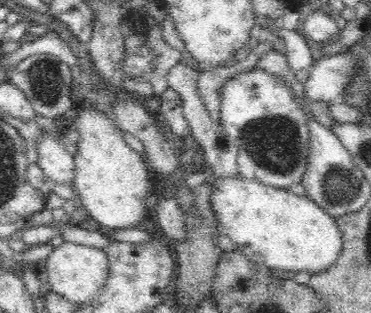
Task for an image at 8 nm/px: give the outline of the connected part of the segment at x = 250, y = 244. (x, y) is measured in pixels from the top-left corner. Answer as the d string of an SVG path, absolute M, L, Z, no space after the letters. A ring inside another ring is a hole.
M237 177L208 179L213 184L211 206L221 234L231 238L252 262L279 271L321 273L331 267L343 249L339 226L322 207L307 196L274 188L255 180Z

